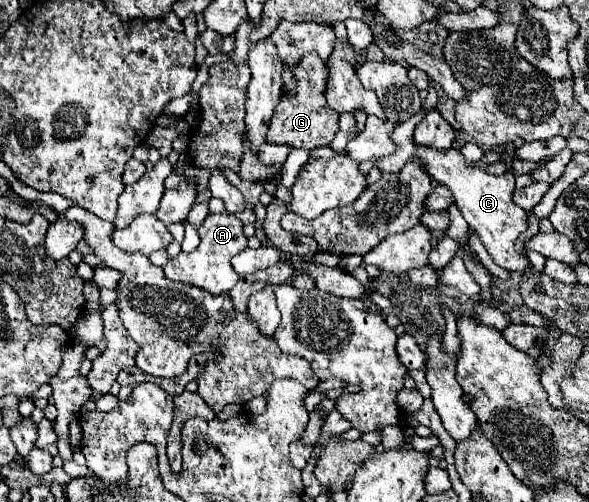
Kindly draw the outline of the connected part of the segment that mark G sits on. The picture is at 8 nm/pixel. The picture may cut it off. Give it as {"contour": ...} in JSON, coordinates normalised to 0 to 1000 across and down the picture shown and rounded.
{"contour":[[[521,106],[497,137],[504,173],[494,189],[480,189],[460,241],[453,245],[453,285],[477,285],[504,297],[559,293],[569,265],[576,261],[576,225],[562,217],[552,201],[552,169],[559,161],[559,141],[542,114],[542,106]]]}

